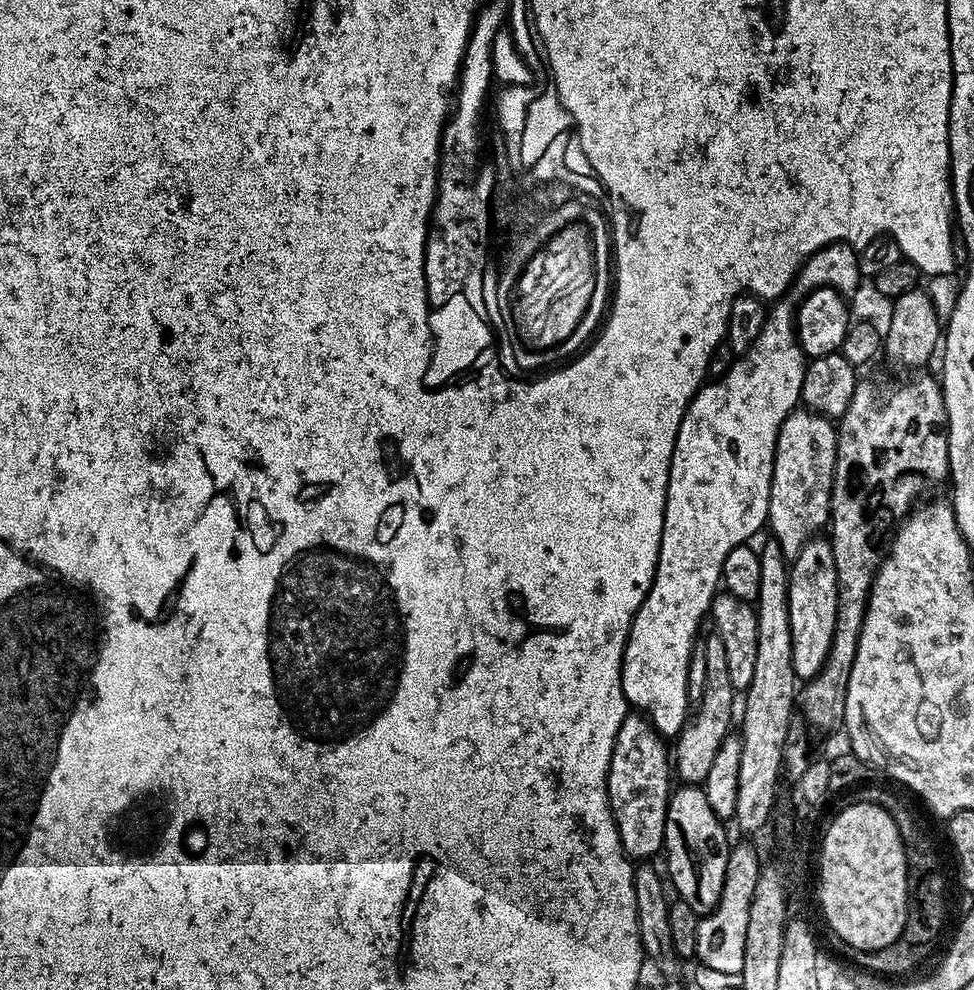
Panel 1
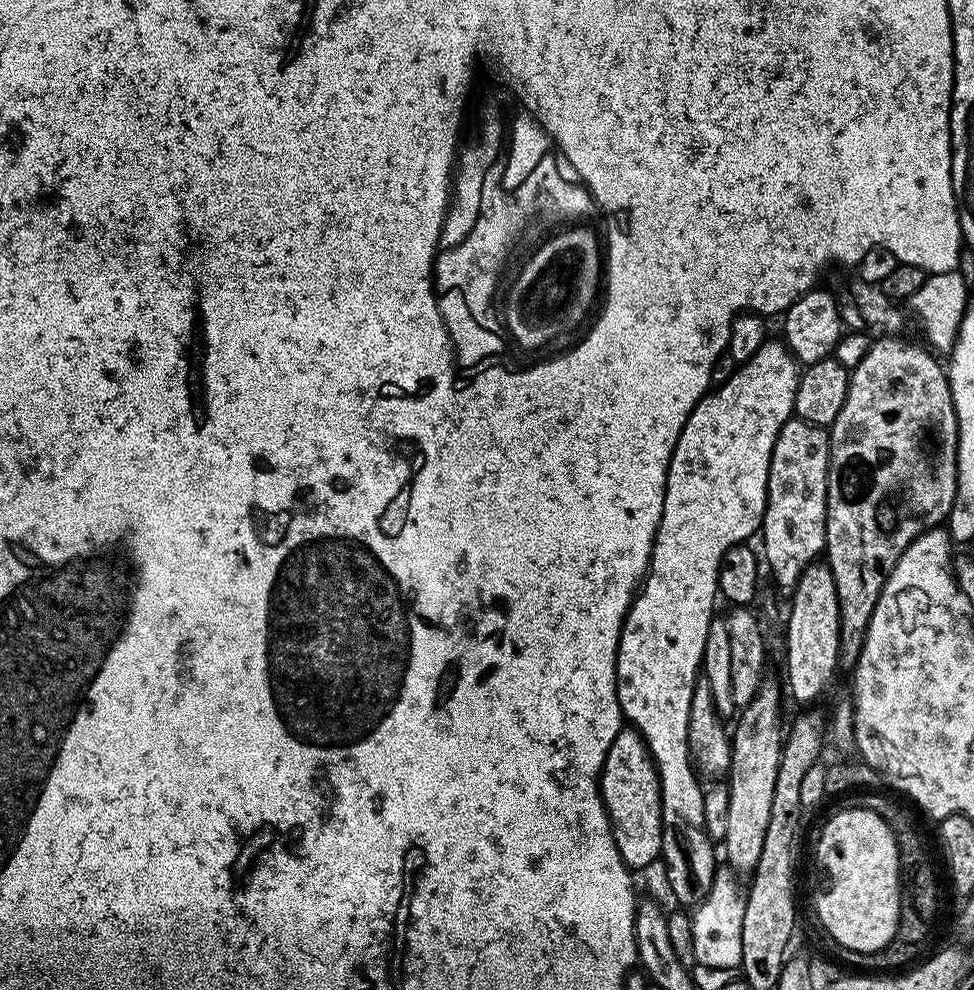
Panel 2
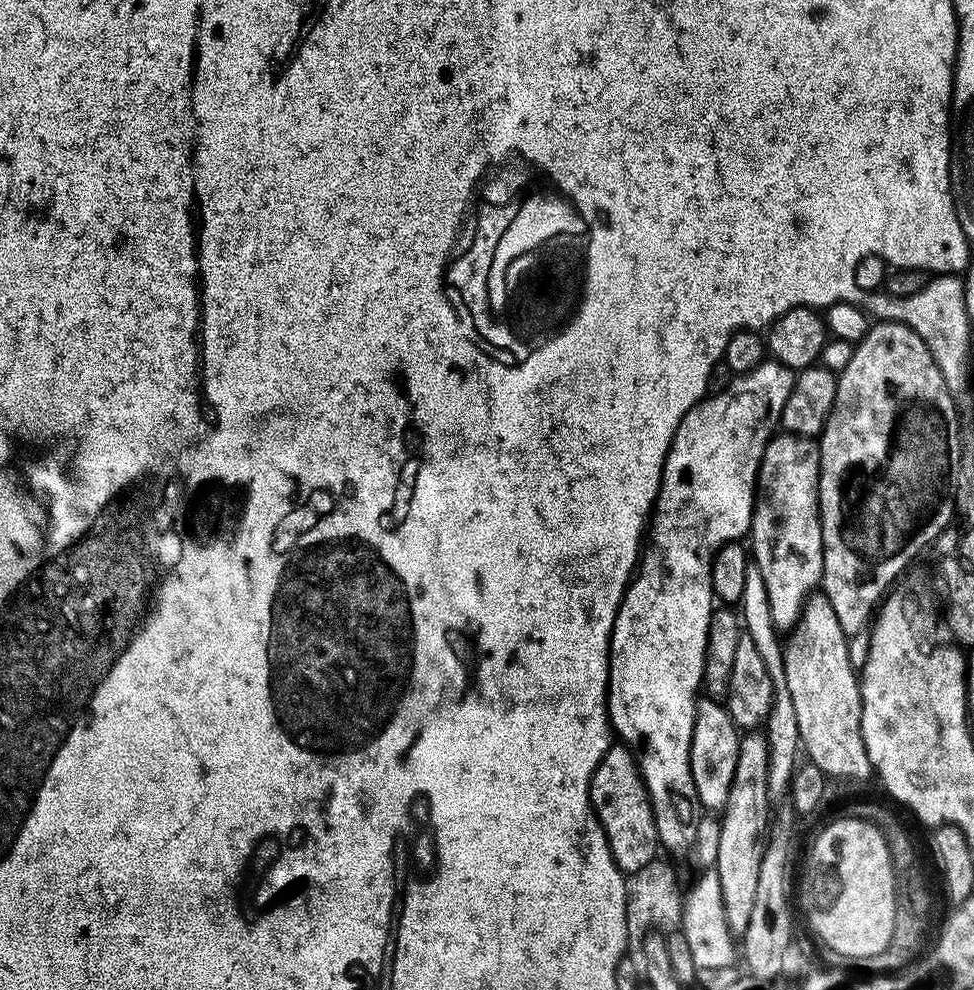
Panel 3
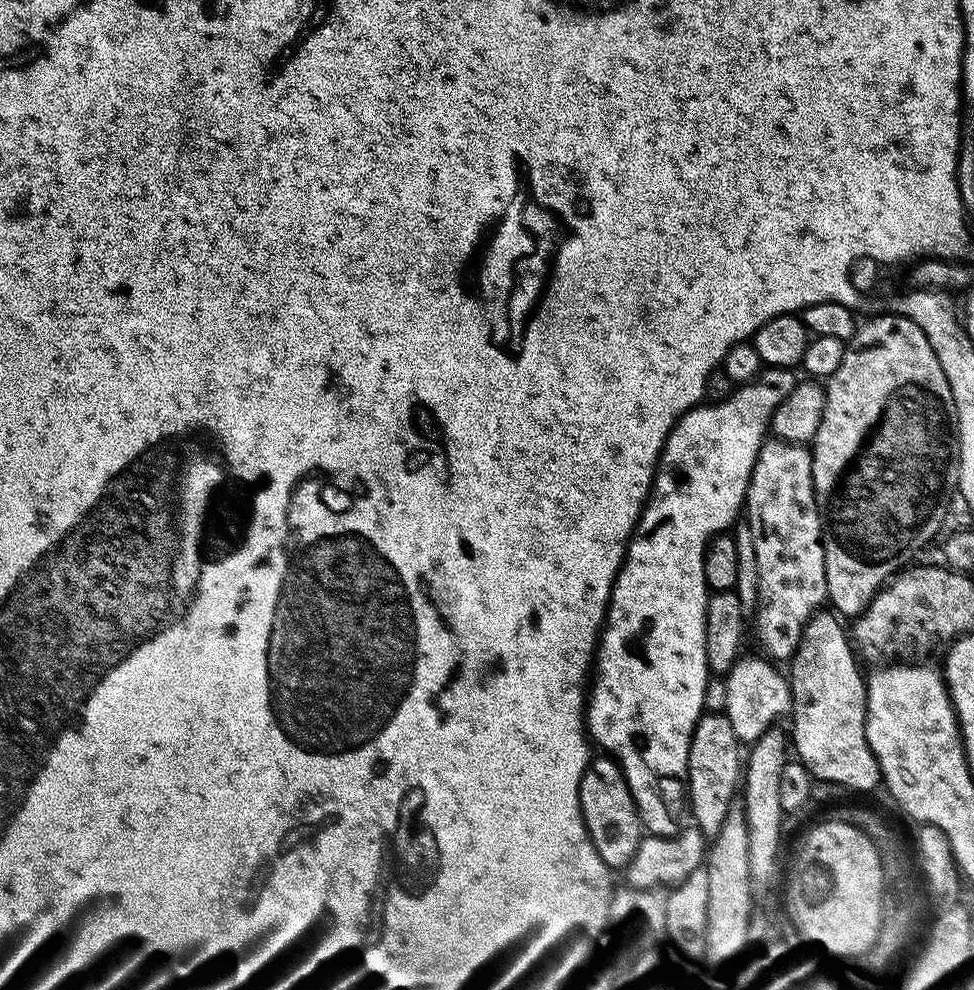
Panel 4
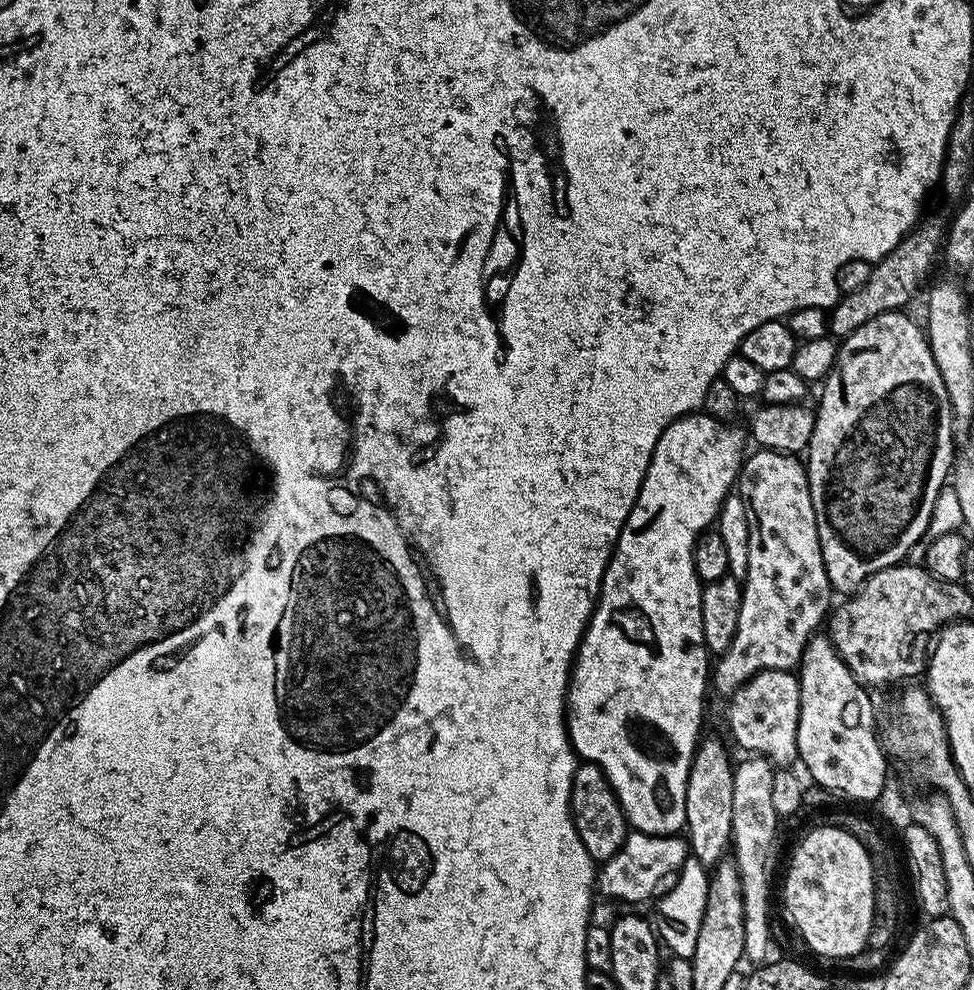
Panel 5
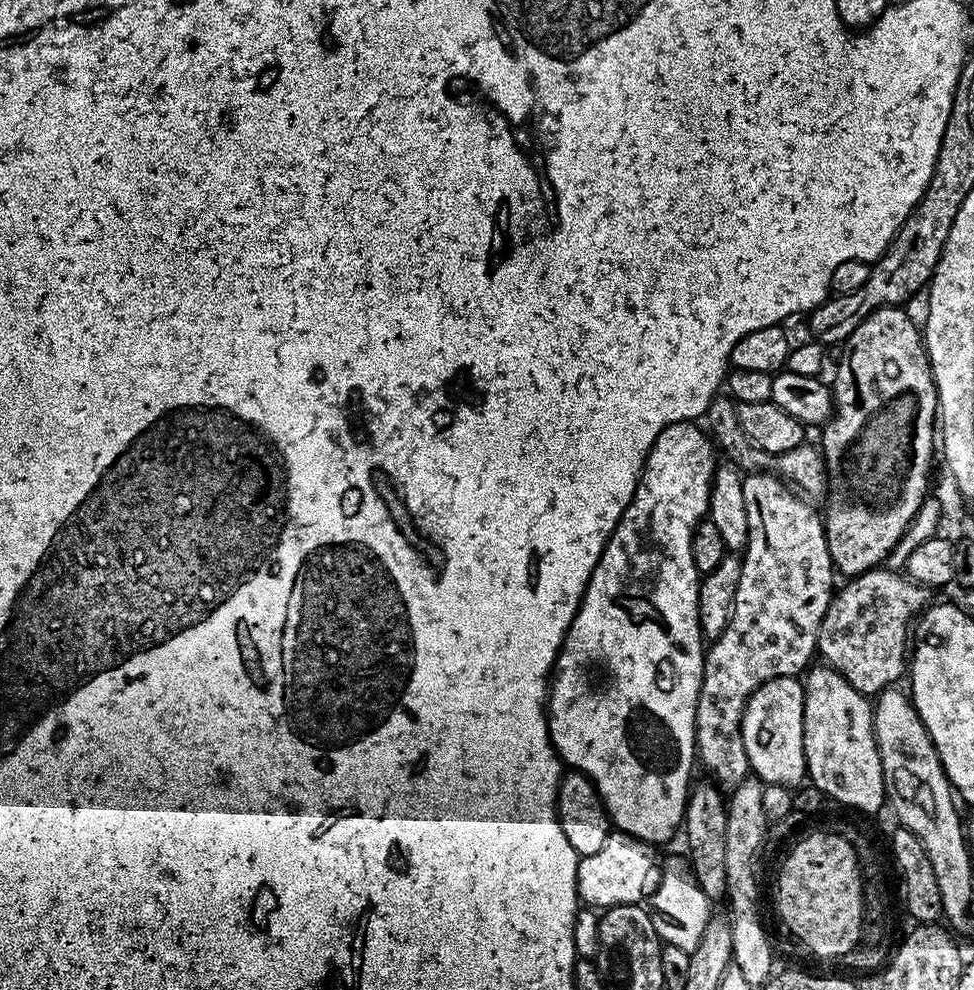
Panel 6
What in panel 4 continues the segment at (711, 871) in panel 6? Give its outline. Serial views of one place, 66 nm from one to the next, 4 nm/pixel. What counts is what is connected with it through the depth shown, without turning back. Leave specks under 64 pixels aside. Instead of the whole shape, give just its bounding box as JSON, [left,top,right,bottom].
[686,714,742,838]

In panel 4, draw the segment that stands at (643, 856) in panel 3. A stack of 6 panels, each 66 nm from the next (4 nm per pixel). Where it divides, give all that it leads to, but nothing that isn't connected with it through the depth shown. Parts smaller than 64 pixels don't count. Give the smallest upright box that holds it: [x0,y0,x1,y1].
[580,759,642,870]

